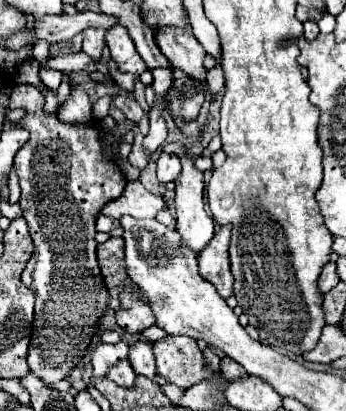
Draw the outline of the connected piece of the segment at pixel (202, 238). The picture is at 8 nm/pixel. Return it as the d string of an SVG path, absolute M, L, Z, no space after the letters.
M180 141L166 143L162 151L164 149L166 153L178 155L182 163L182 171L176 179L176 231L182 235L182 243L190 245L190 249L200 253L200 249L204 249L204 245L208 245L208 241L214 237L214 221L204 209L204 173L196 169L192 157L186 153L186 147Z

